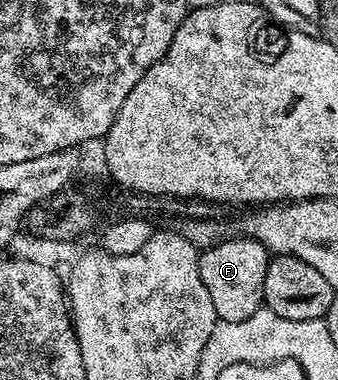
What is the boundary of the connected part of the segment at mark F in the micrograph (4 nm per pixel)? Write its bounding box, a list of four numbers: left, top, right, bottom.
[200,236,270,322]

